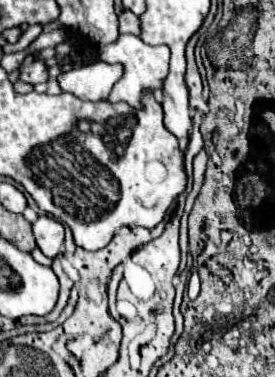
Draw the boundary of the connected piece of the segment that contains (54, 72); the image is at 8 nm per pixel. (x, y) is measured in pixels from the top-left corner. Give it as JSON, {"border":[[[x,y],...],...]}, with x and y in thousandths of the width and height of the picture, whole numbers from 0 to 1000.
{"border":[[[215,172],[182,178],[175,186],[175,215],[124,225],[124,239],[138,247],[171,247],[185,252],[222,247],[222,233],[207,218],[207,204],[218,194],[222,186]]]}

